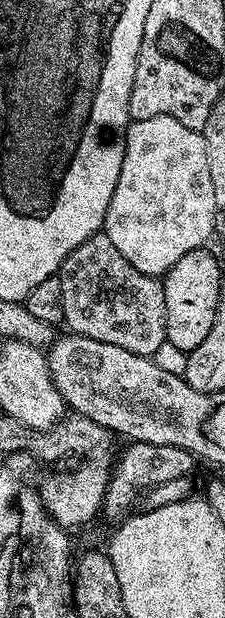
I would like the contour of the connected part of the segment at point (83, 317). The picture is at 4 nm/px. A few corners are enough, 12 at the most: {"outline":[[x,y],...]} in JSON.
{"outline":[[104,231],[59,270],[70,334],[152,357],[165,287]]}

